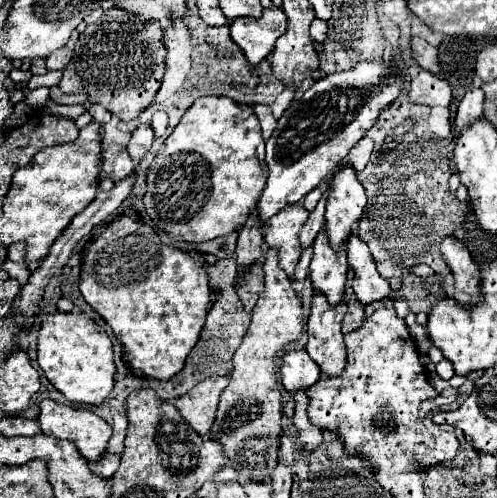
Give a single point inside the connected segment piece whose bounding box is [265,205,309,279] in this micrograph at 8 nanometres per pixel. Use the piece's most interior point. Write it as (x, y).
(283, 233)

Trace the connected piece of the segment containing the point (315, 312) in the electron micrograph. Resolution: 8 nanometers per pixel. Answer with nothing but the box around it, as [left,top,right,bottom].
[307,293,347,377]

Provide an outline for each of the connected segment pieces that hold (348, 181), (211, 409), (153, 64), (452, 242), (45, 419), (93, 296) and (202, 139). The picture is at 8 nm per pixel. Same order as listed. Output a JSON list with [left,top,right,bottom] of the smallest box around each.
[[325,167,367,249],[175,377,229,435],[59,7,165,121],[441,239,481,305],[39,399,111,461],[79,217,211,381],[145,97,267,243]]

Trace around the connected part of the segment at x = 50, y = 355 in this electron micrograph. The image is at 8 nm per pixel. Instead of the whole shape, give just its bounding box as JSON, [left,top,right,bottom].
[37,313,115,405]

